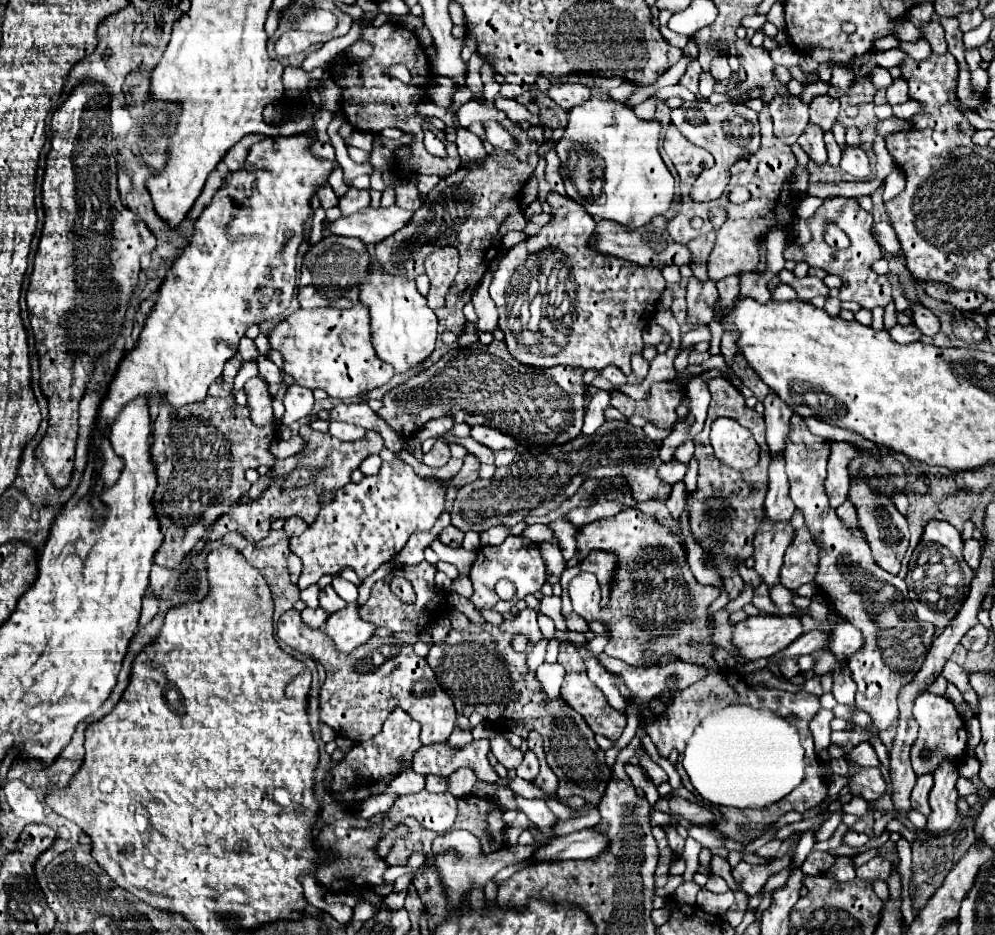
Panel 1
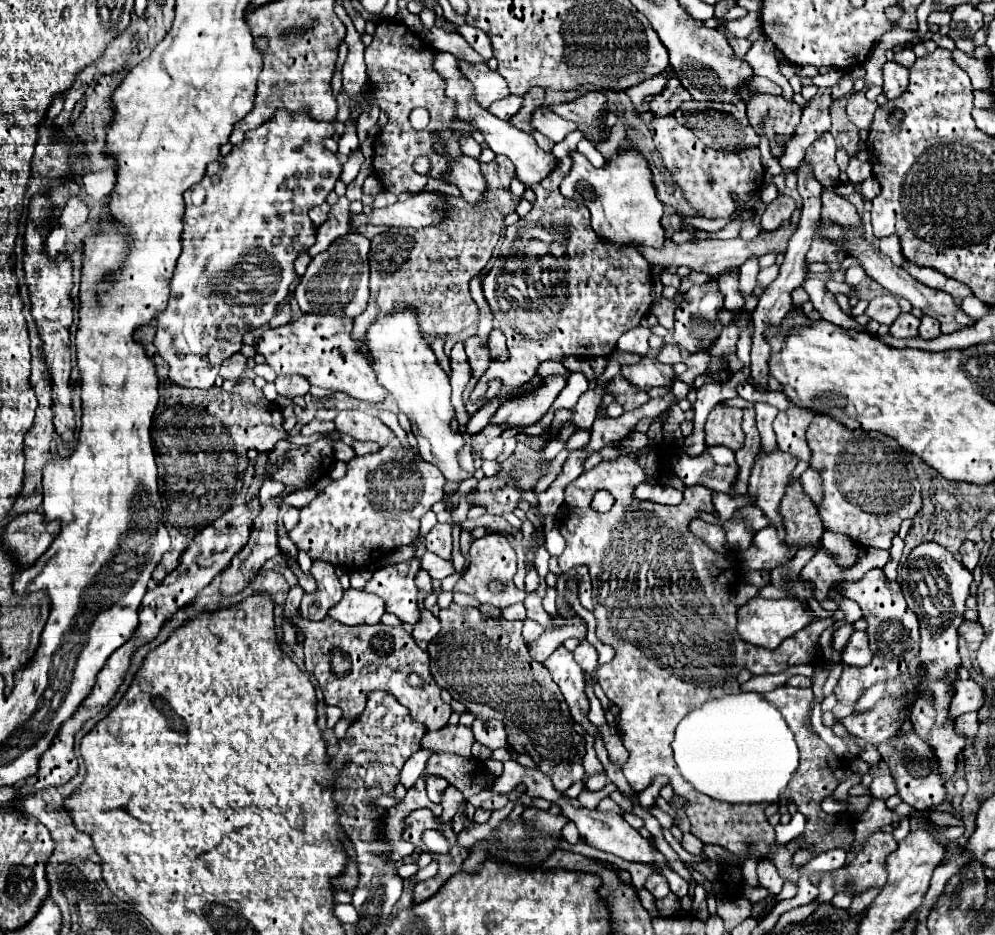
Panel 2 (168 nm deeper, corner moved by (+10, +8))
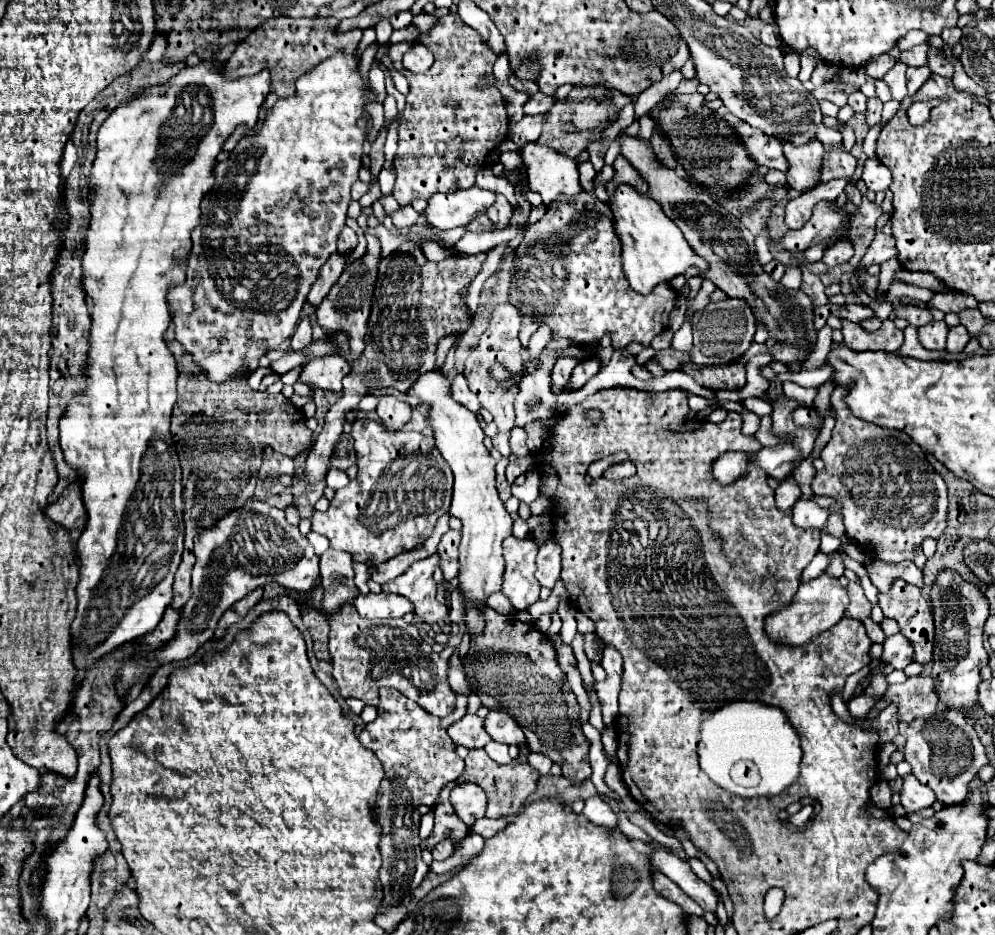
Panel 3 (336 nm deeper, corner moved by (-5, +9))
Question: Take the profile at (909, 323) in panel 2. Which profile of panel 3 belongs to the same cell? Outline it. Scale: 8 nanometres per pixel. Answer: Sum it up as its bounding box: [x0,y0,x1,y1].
[918,322,948,350]

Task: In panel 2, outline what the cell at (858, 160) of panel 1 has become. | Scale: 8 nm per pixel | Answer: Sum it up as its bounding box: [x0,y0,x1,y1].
[847,157,871,183]

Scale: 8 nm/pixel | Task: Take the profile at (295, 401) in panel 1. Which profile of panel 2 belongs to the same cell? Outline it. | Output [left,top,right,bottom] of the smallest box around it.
[275,377,311,399]

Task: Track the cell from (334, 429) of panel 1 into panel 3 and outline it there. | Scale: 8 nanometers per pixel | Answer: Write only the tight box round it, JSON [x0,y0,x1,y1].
[312,420,452,566]

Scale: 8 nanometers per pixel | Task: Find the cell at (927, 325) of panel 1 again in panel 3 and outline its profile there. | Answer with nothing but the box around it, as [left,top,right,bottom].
[946,324,970,354]

